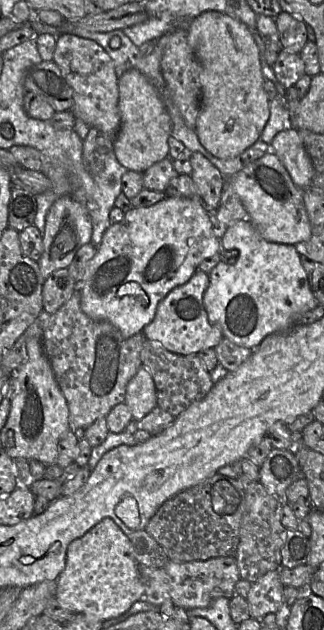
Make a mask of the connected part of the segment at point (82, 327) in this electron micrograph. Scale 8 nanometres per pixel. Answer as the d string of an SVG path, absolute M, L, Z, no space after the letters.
M78 286L63 306L52 315L41 314L41 319L43 319L43 349L66 398L70 429L85 430L97 419L105 418L114 406L125 401L127 385L142 366L141 350L145 338L142 333L124 338L110 322L94 320L87 316L80 306Z

